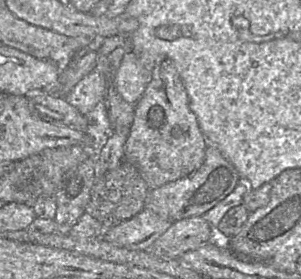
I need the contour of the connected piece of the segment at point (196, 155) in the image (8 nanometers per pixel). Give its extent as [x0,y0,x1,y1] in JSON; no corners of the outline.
[124,59,208,190]

